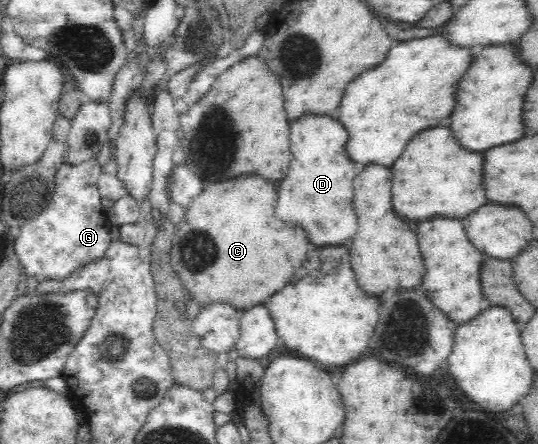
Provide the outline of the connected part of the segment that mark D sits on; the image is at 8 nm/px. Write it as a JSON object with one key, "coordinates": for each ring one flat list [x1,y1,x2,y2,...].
{"coordinates":[[305,116,297,124,291,126,290,134,290,168,287,176,279,182,279,200,275,206,275,216,291,226,301,228,307,234,307,240,313,250,321,248,347,247,357,234,358,223,353,206,354,178,353,163,347,158,344,148,347,142,347,133,344,128,330,118]]}

